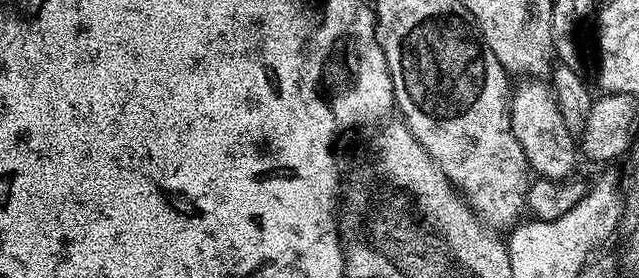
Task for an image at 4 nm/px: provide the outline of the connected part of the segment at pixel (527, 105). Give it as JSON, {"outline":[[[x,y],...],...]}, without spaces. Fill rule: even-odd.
{"outline":[[[532,83],[515,90],[510,105],[512,129],[516,141],[520,141],[520,149],[524,149],[524,157],[530,162],[530,170],[535,176],[566,181],[571,178],[570,174],[573,173],[579,159],[576,154],[576,139],[564,125],[564,117],[556,104],[553,92],[546,85],[545,87]]]}

